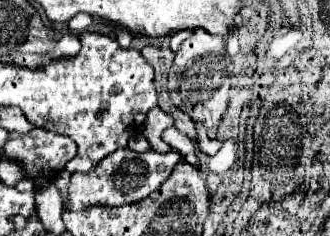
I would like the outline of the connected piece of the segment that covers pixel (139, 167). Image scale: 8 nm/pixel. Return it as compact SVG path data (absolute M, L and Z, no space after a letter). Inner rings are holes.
M129 147L113 151L111 155L107 155L107 159L103 159L103 163L97 163L89 173L71 173L65 209L67 211L83 211L93 205L121 207L121 205L137 203L137 201L145 199L147 195L151 195L155 189L159 189L159 185L171 175L173 167L179 161L181 161L181 155L177 151L135 153Z

